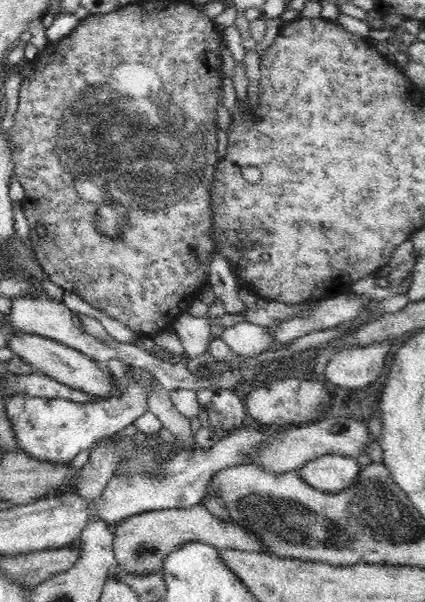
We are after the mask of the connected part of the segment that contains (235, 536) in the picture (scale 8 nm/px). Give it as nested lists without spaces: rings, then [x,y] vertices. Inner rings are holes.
[[[197,504],[190,508],[173,508],[166,510],[153,510],[142,514],[135,514],[123,520],[116,528],[113,539],[114,558],[123,572],[130,574],[150,574],[162,571],[164,558],[184,546],[184,543],[193,541],[208,543],[218,549],[244,550],[248,552],[262,552],[264,545],[252,531],[230,521],[218,519],[214,513]]]

